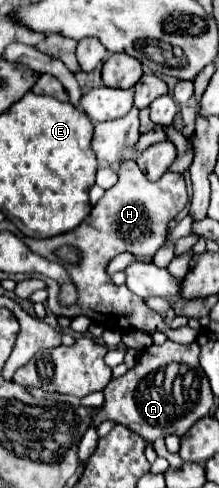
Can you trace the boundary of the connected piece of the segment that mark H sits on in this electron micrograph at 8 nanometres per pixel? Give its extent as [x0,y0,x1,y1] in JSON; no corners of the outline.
[23,160,199,344]

